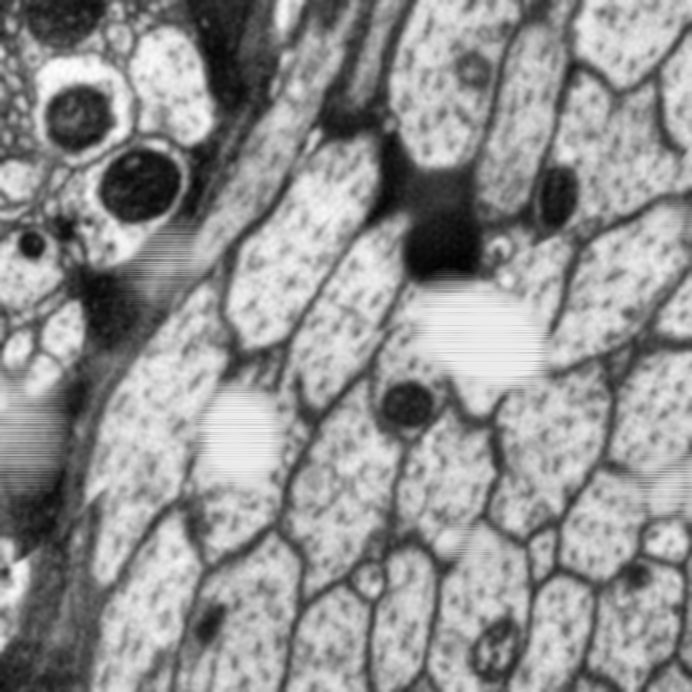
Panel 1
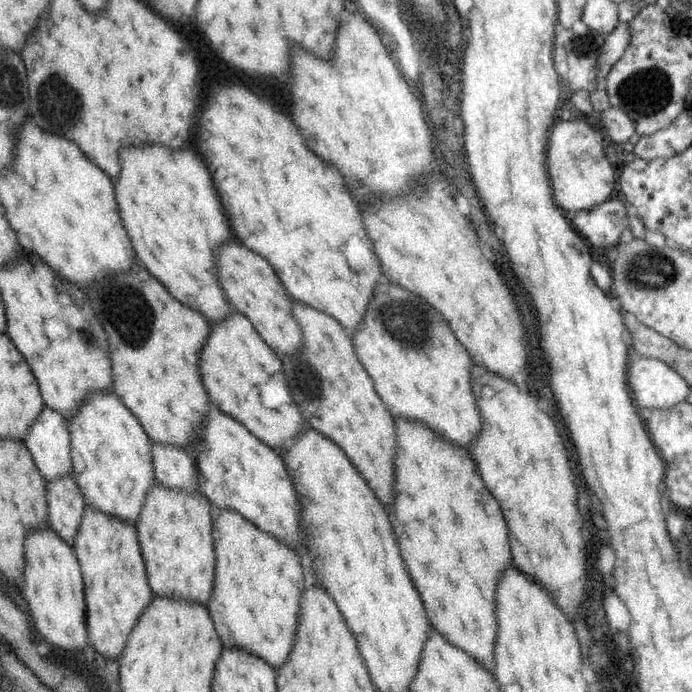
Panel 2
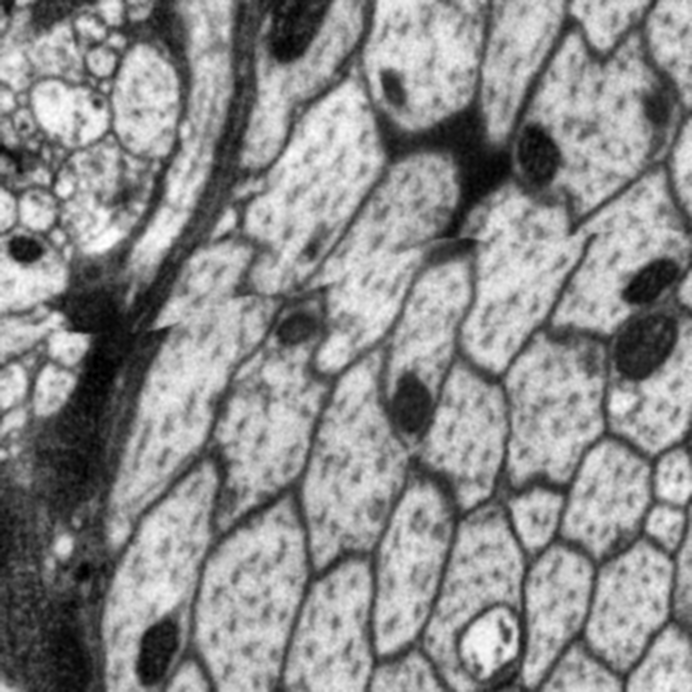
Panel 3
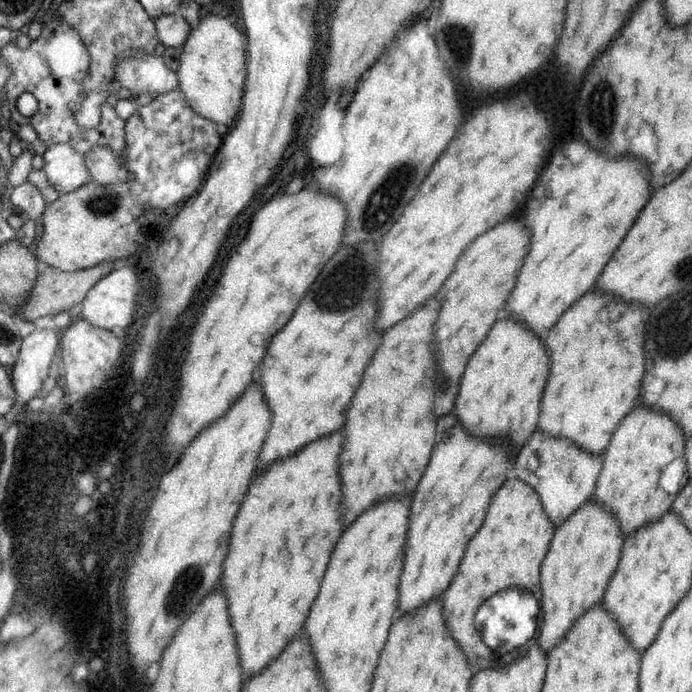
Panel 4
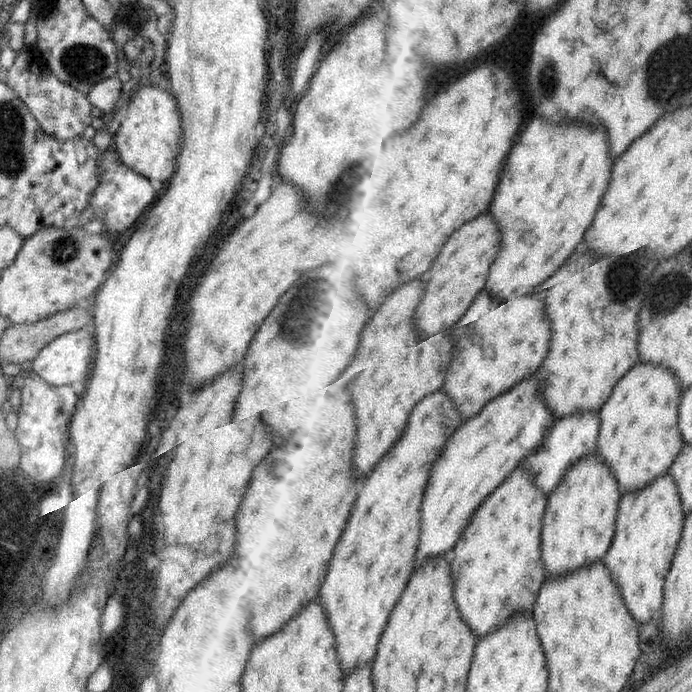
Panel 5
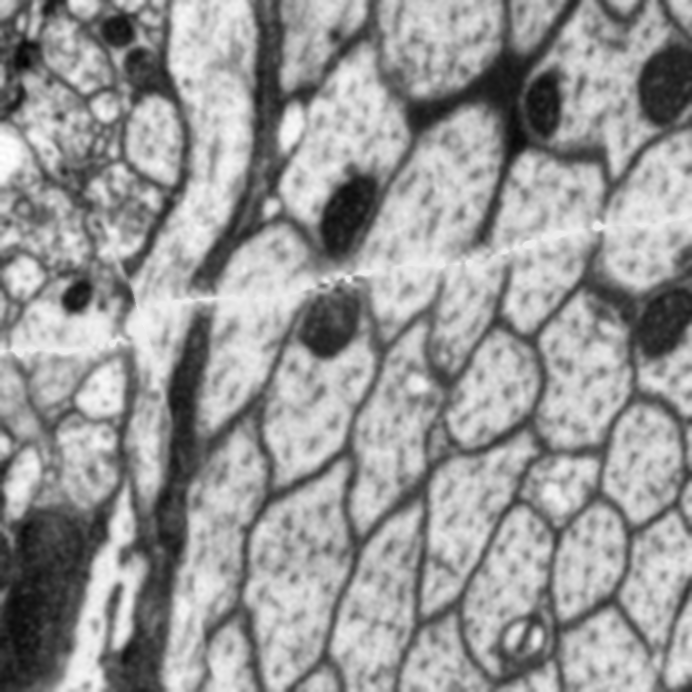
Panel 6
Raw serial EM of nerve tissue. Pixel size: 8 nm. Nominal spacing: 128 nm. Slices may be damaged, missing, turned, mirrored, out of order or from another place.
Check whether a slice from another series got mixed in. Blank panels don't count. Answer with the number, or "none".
none

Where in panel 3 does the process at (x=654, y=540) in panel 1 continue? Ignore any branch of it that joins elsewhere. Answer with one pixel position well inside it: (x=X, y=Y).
(x=664, y=523)

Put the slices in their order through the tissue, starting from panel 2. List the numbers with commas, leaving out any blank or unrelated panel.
2, 5, 6, 4, 3, 1

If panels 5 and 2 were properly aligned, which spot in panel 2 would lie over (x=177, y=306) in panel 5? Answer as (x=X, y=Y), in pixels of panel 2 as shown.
(x=552, y=332)

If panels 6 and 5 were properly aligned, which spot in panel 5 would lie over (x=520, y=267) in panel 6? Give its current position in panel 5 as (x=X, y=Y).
(x=495, y=260)

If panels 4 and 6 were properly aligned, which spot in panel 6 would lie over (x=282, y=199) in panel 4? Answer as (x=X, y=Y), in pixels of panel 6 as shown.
(x=232, y=255)

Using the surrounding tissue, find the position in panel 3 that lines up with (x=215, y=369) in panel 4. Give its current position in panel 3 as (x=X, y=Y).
(x=188, y=402)

